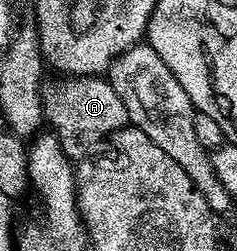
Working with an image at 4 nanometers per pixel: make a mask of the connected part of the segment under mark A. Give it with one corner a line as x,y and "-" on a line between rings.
97,76
66,77
59,81
62,82
52,86
50,93
48,89
45,94
44,117
66,157
85,158
86,152
96,148
105,137
106,140
113,138
117,129
126,128
130,116
109,80

